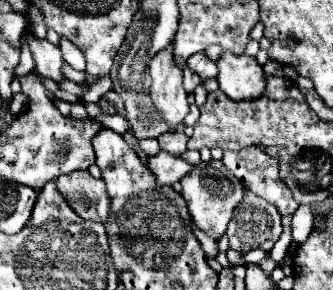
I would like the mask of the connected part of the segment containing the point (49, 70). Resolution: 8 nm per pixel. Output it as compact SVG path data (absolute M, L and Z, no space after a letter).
M27 30L27 40L31 46L31 54L33 54L37 72L41 72L43 76L47 76L51 80L59 80L63 76L61 74L61 66L63 66L61 50L57 46L53 46L51 42L37 38L31 30Z

